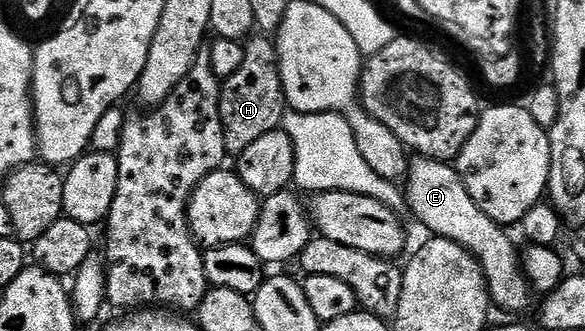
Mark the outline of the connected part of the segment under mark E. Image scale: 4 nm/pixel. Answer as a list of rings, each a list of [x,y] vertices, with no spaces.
[[[415,157],[410,160],[405,176],[405,198],[410,214],[415,214],[432,232],[432,236],[459,243],[479,261],[487,279],[490,302],[507,311],[523,311],[531,303],[532,288],[523,270],[521,251],[506,235],[504,228],[495,223],[469,197],[463,179],[450,162]]]

